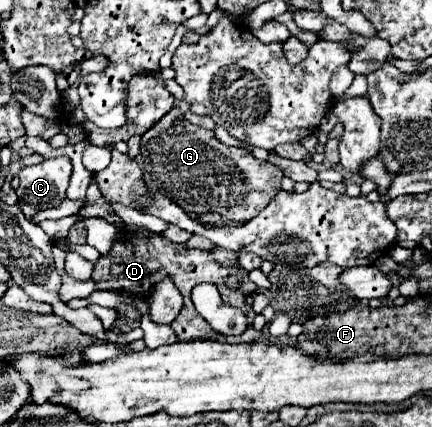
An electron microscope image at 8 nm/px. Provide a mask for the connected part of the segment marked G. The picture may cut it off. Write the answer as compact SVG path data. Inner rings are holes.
M170 110L156 126L142 134L136 162L146 184L168 196L190 214L218 212L226 220L248 222L282 190L282 170L270 162L256 160L250 152L228 148L214 138L212 130L190 124L180 112Z

